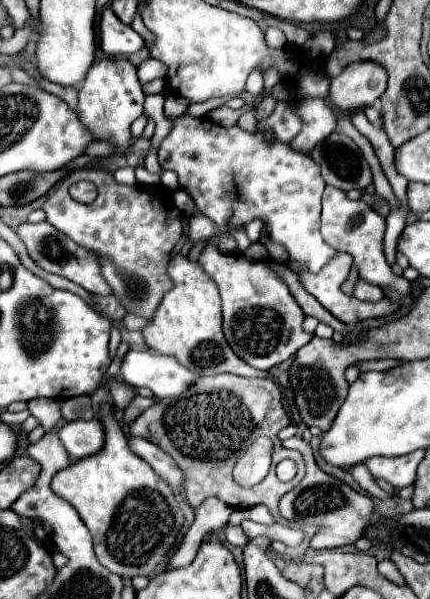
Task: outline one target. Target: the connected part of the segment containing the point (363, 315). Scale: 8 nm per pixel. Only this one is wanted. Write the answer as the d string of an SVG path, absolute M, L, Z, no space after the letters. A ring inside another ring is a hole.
M342 253L342 255L338 255L336 259L332 259L332 263L328 263L328 265L324 267L324 271L320 271L318 275L314 275L314 273L310 273L310 271L304 271L304 273L300 273L300 275L302 275L302 279L304 279L306 291L308 291L310 295L314 295L314 297L322 303L322 307L326 307L336 319L340 319L340 321L346 323L346 325L356 325L358 321L368 319L368 317L384 317L384 315L394 313L394 307L392 307L386 299L384 299L384 301L378 301L378 303L364 303L364 301L356 301L354 297L342 293L340 285L348 279L350 267L352 267L352 257L350 257L348 253Z

